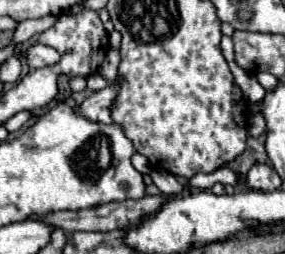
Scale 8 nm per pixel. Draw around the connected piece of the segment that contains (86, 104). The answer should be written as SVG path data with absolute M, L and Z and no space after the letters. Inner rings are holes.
M119 79L115 81L109 81L105 89L93 93L91 97L87 97L83 101L81 107L77 107L75 111L85 115L87 119L91 121L99 121L99 123L111 123L111 107L115 103L115 97L117 97L117 91L121 89L121 83Z

